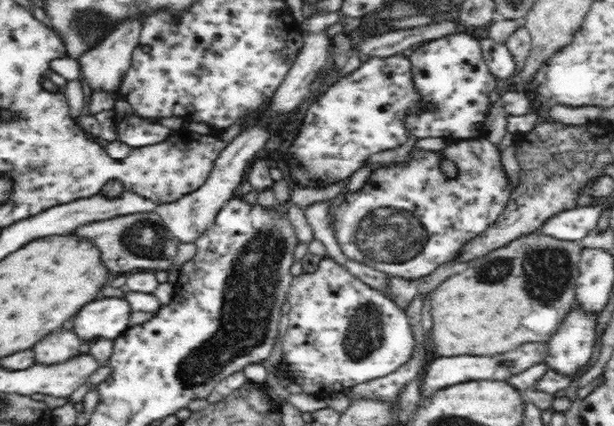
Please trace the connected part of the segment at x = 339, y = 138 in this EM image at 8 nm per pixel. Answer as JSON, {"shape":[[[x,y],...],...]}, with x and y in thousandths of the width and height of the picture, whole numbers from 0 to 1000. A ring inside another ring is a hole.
{"shape":[[[653,127],[630,134],[601,131],[596,146],[578,167],[554,181],[505,249],[497,263],[495,291],[490,305],[490,333],[484,333],[484,352],[490,352],[490,371],[510,390],[510,399],[536,399],[536,408],[549,408],[549,425],[568,420],[594,376],[614,357],[655,343],[666,329],[660,305],[660,268],[678,265],[679,258],[704,249],[684,230],[674,207],[668,141]]]}

